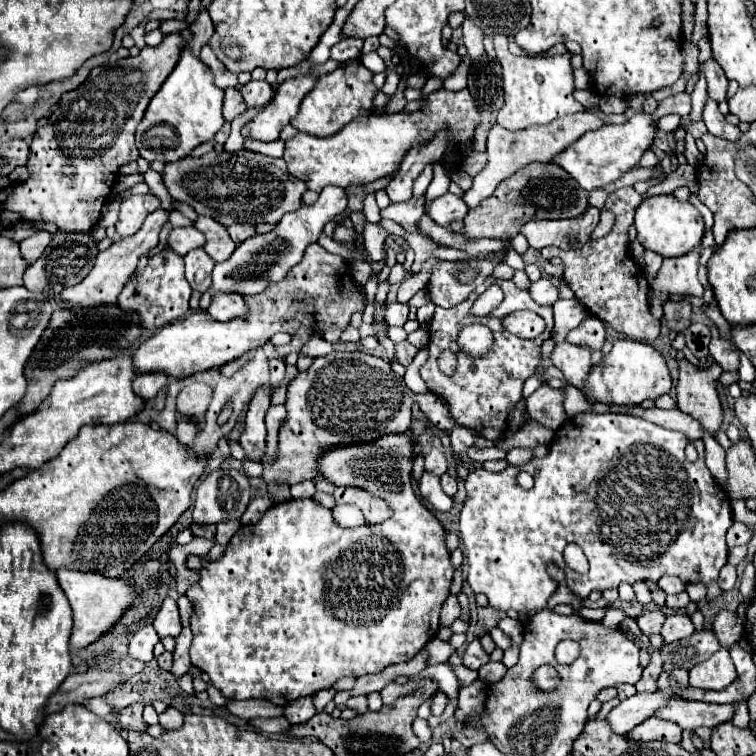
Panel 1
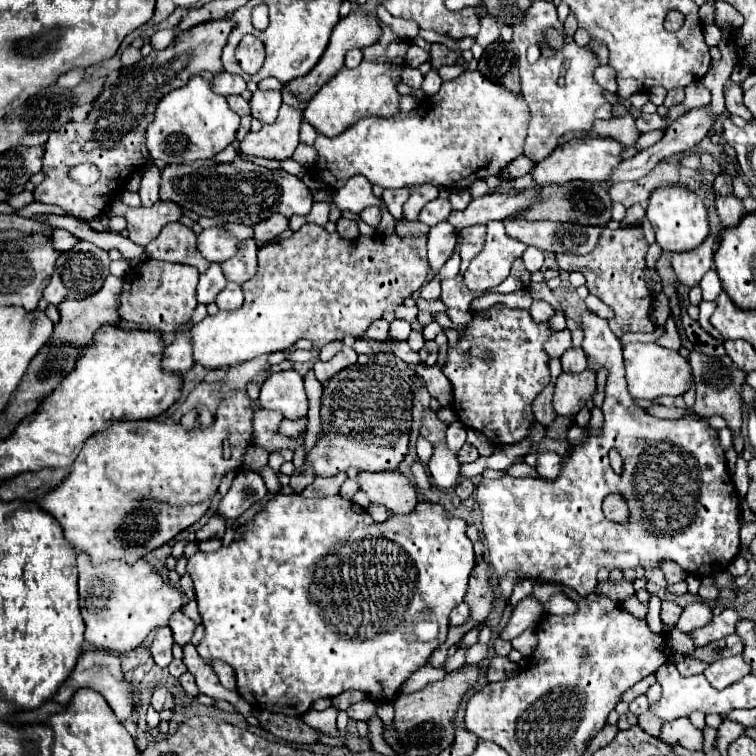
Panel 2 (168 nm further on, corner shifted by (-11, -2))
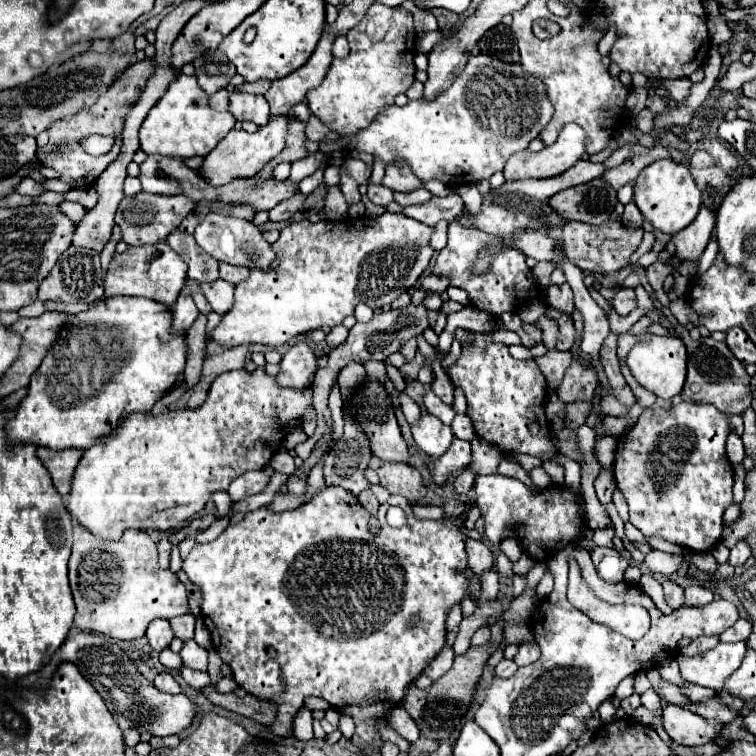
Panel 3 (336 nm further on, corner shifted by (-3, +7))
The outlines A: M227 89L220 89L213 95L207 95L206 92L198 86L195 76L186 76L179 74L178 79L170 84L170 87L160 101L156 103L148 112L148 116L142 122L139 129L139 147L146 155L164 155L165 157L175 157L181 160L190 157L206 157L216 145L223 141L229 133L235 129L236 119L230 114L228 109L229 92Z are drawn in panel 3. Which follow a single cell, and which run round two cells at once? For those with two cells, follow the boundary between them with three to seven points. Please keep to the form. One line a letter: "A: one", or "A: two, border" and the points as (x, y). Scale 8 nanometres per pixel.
A: two, border (209, 96), (208, 103), (213, 108), (216, 110), (226, 110)

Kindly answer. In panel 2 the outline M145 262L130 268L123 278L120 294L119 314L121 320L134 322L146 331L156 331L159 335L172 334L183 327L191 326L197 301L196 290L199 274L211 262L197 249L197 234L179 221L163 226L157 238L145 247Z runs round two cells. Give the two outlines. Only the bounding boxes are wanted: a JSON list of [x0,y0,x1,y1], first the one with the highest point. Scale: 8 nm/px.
[[143,221,211,273],[119,257,201,335]]

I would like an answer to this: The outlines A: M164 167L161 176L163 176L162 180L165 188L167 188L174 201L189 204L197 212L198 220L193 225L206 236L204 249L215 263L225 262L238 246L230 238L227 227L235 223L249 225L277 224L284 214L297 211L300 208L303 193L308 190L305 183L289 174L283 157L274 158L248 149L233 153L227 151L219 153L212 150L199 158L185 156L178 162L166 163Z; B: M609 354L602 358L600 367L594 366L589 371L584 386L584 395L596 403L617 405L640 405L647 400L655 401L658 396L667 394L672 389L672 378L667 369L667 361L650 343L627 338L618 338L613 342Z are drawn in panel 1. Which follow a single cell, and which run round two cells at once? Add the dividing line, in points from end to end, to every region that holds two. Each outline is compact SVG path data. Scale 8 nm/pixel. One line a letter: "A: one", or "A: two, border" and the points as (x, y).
A: two, border (198, 215), (208, 215), (226, 227)
B: one

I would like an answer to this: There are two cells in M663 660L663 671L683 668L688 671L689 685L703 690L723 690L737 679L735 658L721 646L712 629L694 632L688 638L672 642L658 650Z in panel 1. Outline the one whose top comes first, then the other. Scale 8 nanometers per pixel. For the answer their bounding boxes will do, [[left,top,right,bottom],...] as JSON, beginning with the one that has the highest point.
[[658,629,721,671],[688,647,736,690]]

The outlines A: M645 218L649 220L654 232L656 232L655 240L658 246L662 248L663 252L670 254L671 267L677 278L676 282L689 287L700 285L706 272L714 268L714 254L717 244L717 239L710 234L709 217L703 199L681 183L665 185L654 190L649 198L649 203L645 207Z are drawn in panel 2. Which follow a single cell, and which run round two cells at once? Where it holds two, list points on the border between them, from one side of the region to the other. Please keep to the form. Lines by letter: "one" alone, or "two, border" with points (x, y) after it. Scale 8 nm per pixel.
A: two, border (710, 234), (693, 249), (670, 254)

